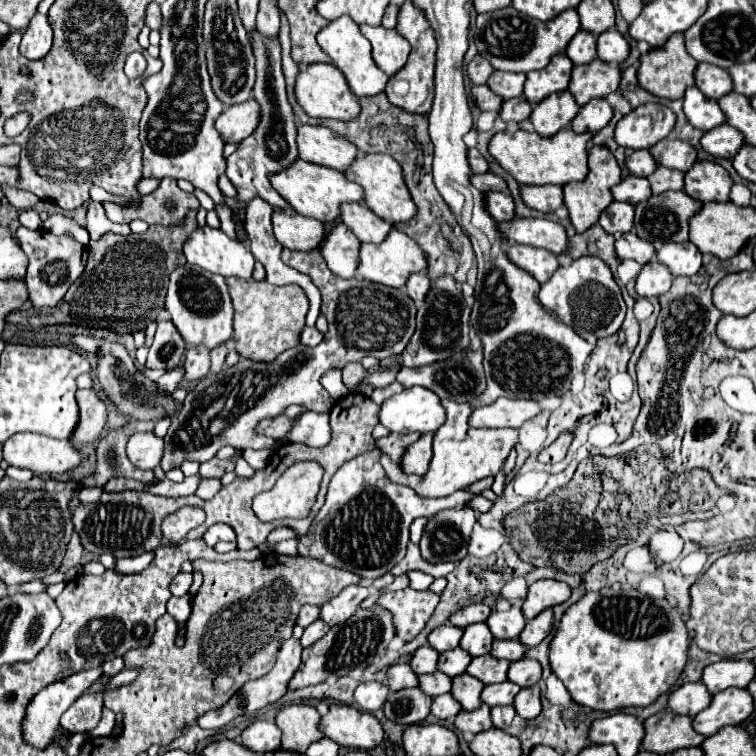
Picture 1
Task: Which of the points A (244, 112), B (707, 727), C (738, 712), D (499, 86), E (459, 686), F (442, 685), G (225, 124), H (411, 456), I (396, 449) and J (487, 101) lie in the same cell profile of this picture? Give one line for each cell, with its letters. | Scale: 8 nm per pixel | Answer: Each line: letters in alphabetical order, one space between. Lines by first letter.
A G
B C
D
E
F
H
I
J

